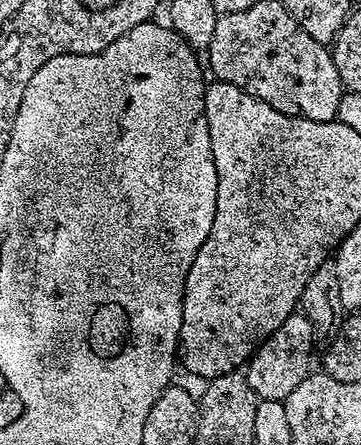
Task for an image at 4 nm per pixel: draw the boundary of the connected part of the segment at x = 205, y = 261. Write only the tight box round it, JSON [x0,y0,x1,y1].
[178,81,332,381]

